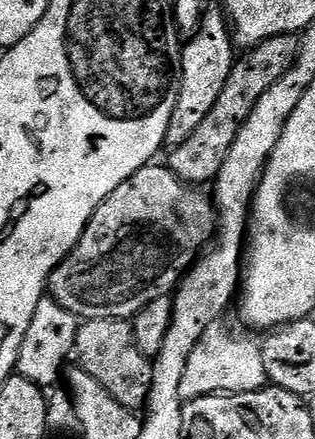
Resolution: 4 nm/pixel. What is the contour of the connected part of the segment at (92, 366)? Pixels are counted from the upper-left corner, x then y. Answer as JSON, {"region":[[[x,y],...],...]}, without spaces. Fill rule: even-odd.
{"region":[[[90,318],[82,321],[77,332],[75,358],[78,358],[80,369],[85,370],[123,408],[134,412],[140,411],[151,392],[151,376],[153,364],[150,359],[139,352],[139,344],[135,344],[135,332],[132,321],[123,318]]]}

